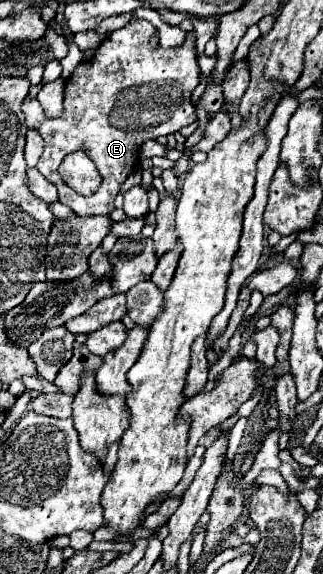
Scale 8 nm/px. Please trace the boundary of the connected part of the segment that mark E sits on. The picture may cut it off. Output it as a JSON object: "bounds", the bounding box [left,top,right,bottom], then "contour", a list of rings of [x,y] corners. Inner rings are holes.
{"bounds":[22,19,200,215],"contour":[[[132,19],[126,27],[108,35],[96,49],[92,61],[82,61],[66,81],[64,113],[60,117],[48,119],[37,99],[29,95],[22,103],[28,129],[38,131],[44,139],[44,153],[36,167],[58,187],[60,203],[68,205],[76,215],[110,215],[120,185],[138,165],[140,145],[160,135],[178,133],[196,121],[196,107],[190,101],[192,91],[200,83],[194,33],[188,33],[182,47],[158,47],[152,51],[148,41],[154,31],[148,21]],[[78,149],[94,161],[102,175],[98,191],[90,197],[74,193],[58,173],[62,157]]]}

